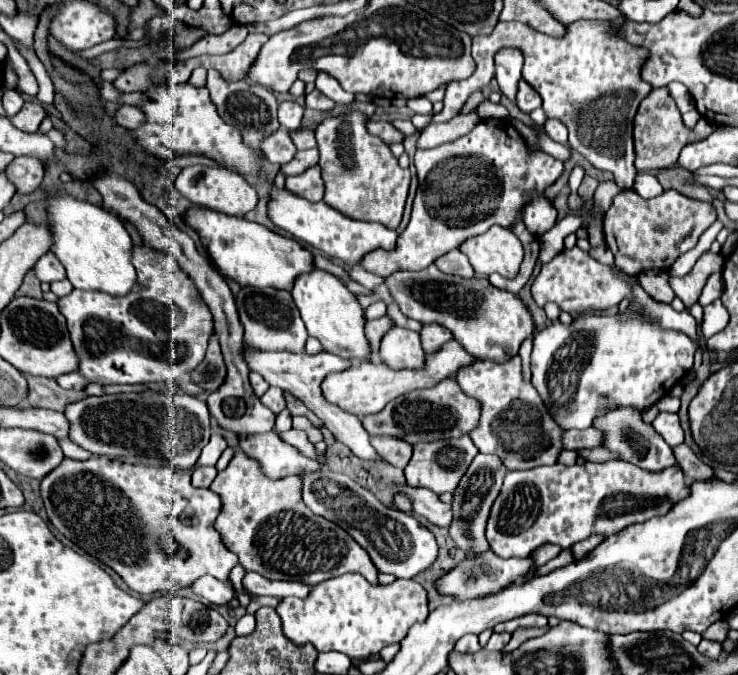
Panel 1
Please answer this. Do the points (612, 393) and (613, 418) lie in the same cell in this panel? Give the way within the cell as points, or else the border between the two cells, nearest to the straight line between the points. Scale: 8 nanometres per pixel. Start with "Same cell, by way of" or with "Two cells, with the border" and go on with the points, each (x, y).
Two cells, with the border (593, 426), (593, 420), (598, 415), (604, 414), (609, 408), (615, 408), (615, 406), (632, 406), (633, 408), (641, 409), (643, 412)

